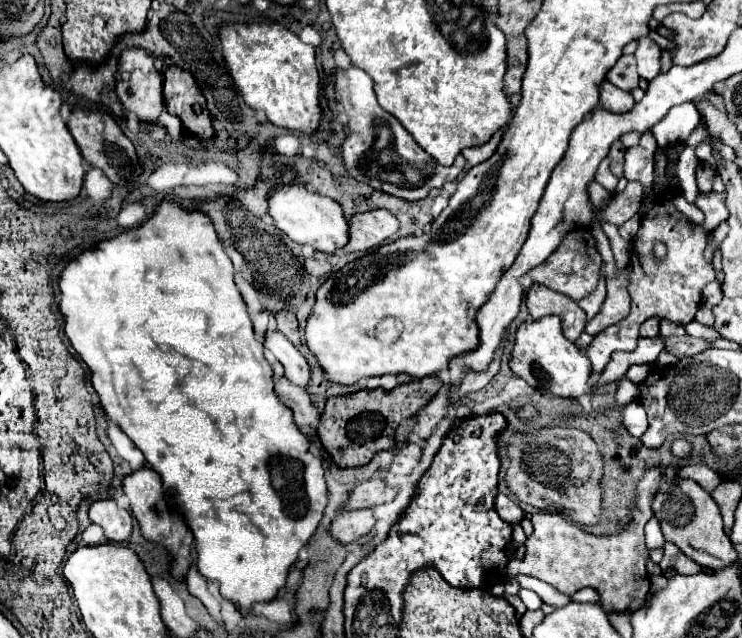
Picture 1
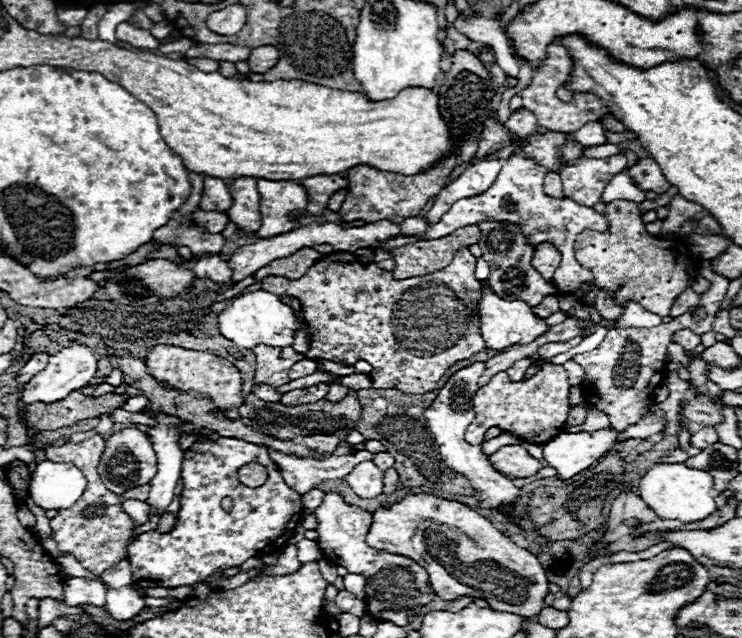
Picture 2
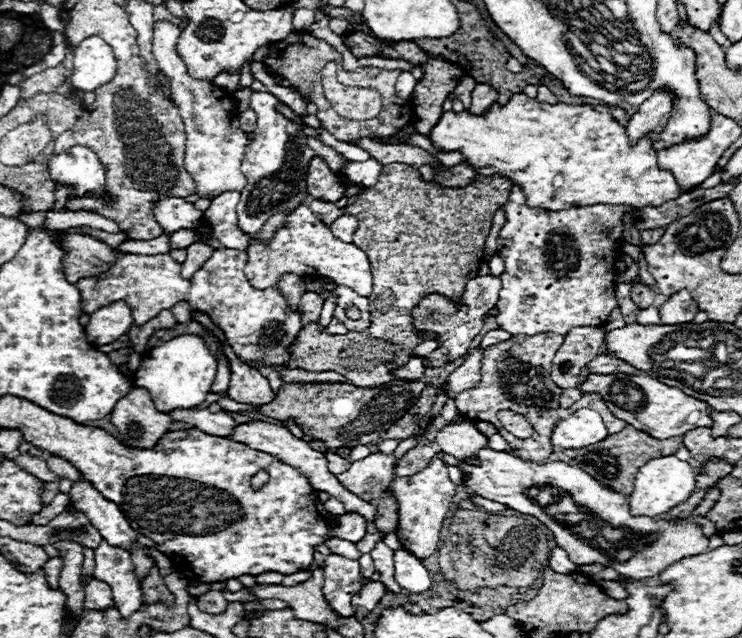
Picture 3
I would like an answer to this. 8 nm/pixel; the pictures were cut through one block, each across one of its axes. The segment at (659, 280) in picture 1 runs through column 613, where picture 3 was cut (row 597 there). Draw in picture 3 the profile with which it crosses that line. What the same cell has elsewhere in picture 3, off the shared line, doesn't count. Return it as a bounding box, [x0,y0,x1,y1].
[322,554,372,618]

